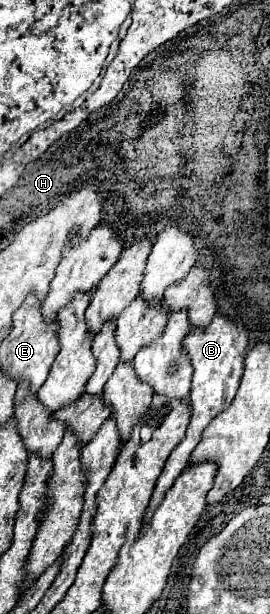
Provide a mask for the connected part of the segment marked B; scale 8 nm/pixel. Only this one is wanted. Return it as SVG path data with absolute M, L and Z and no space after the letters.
M215 314L213 324L209 324L207 328L193 328L185 336L183 350L187 352L187 356L191 360L191 366L193 366L193 384L191 384L191 400L189 400L191 422L187 426L187 438L171 452L161 476L157 478L157 486L155 486L151 502L149 502L147 510L145 510L143 522L151 520L151 512L155 512L157 504L163 502L163 494L173 486L175 478L189 464L191 452L199 444L203 430L209 426L209 422L217 414L221 414L233 402L237 386L239 386L239 378L243 374L243 350L245 348L247 348L247 332L245 332L245 328L235 324L233 320L227 320L227 318L219 316L219 314Z

